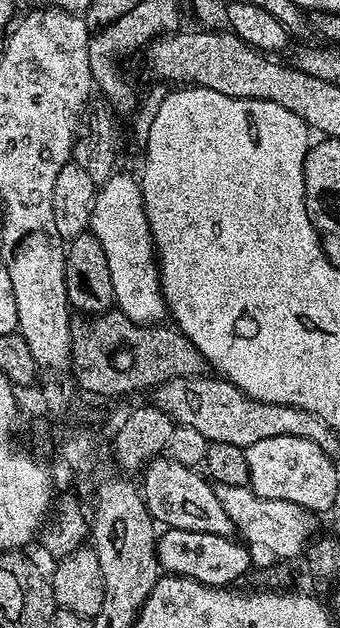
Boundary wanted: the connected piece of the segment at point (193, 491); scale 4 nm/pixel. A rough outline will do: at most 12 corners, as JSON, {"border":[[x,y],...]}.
{"border":[[170,457],[142,468],[141,494],[164,528],[234,536],[199,471]]}

